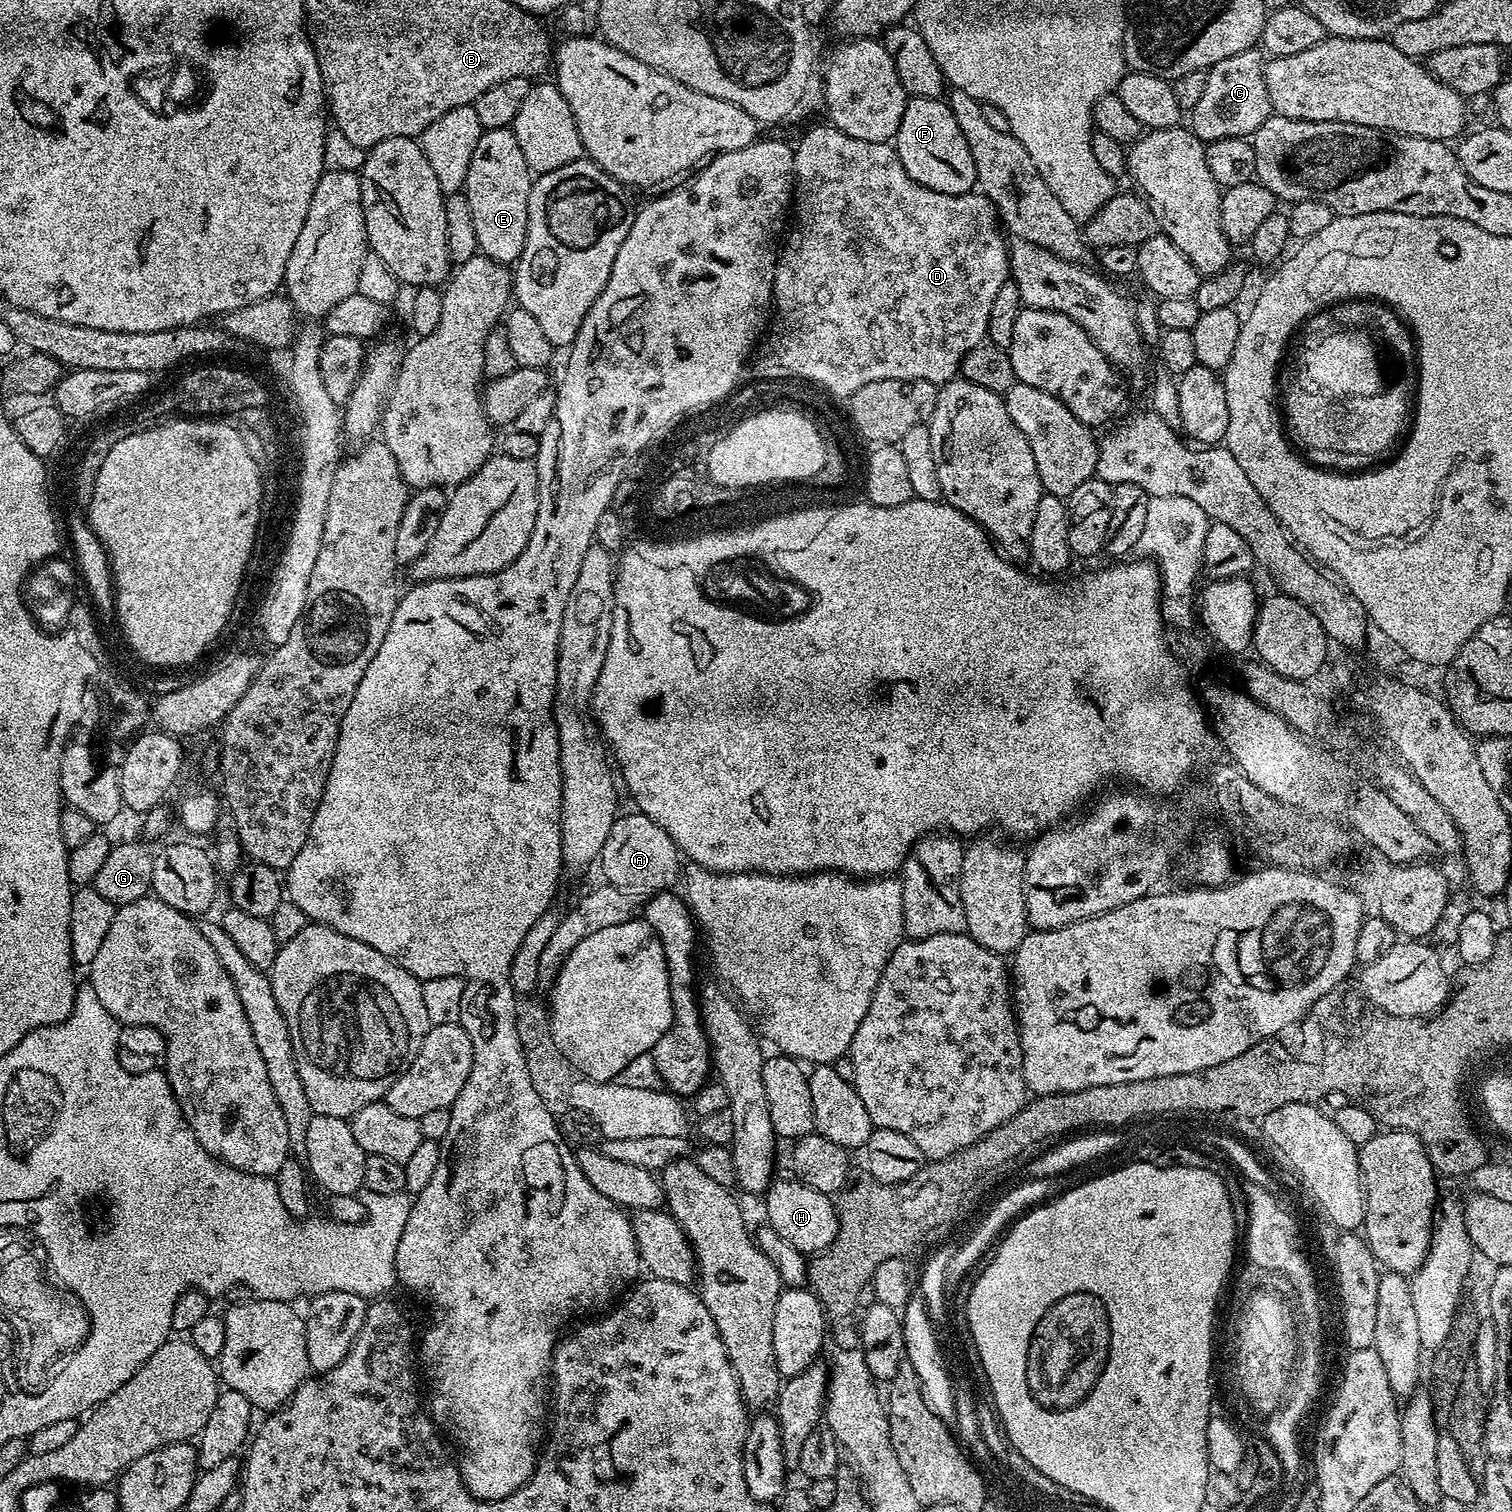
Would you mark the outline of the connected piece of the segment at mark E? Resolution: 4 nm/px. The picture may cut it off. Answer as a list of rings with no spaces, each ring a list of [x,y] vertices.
[[[511,127],[481,131],[474,158],[463,186],[470,202],[477,249],[491,260],[505,266],[515,265],[520,259],[528,229],[528,195],[532,189],[533,173],[518,146],[518,138]]]

